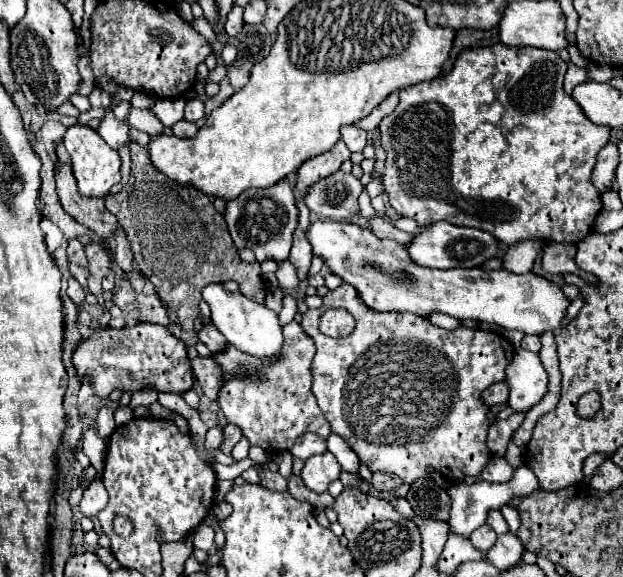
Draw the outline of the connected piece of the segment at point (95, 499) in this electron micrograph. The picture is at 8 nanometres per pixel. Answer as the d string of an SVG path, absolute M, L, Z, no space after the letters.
M92 480L90 488L84 492L82 502L80 502L80 510L84 516L96 516L100 510L104 510L104 506L108 504L108 492L102 484L102 480Z

